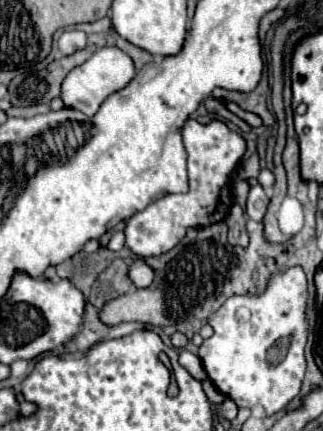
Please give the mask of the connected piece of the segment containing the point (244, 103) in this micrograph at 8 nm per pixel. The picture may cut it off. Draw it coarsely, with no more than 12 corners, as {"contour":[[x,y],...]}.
{"contour":[[262,83],[250,93],[218,89],[212,97],[234,101],[244,111],[256,113],[262,123],[274,125],[266,107],[268,87]]}

